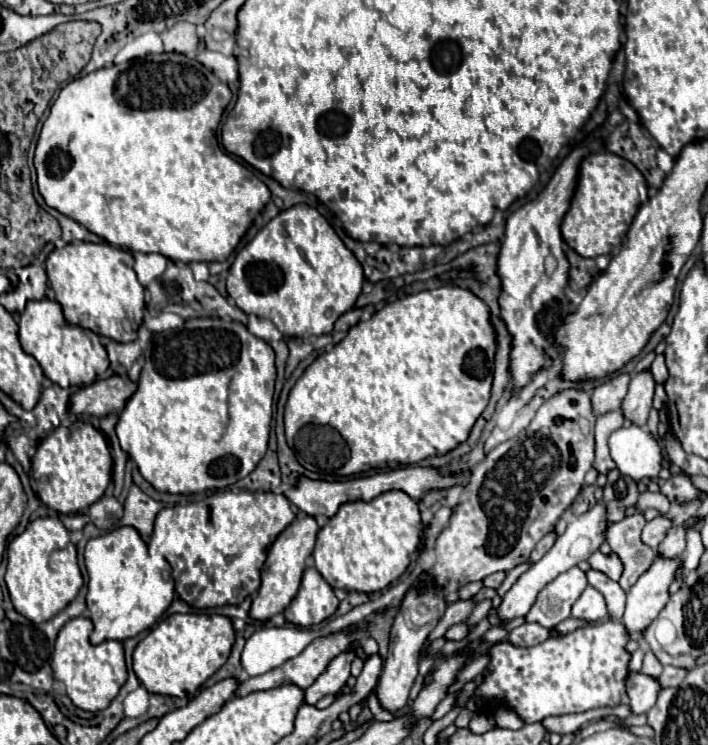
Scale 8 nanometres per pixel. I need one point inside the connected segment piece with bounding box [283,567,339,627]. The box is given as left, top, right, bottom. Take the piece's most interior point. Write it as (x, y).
(315, 600)

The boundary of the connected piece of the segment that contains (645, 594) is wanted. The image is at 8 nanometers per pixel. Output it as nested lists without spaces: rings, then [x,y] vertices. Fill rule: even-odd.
[[[657,553],[651,569],[647,569],[647,573],[643,573],[643,577],[639,577],[627,591],[623,625],[633,637],[641,637],[639,633],[665,609],[669,601],[669,585],[673,583],[681,561],[683,557],[667,559]]]

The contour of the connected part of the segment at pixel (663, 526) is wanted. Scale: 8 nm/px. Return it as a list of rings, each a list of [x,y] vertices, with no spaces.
[[[659,513],[655,519],[651,519],[645,529],[643,529],[643,543],[647,543],[649,547],[657,547],[663,537],[667,535],[667,531],[673,527],[673,521],[665,515],[665,513]]]

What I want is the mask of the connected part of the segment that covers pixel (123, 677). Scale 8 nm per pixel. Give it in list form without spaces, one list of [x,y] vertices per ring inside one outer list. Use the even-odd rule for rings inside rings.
[[[87,617],[71,619],[55,641],[53,649],[53,677],[65,685],[67,697],[75,707],[83,711],[101,711],[105,709],[119,693],[121,685],[127,681],[127,667],[123,657],[121,641],[103,641],[101,645],[89,643],[89,633],[93,631],[93,623]]]

